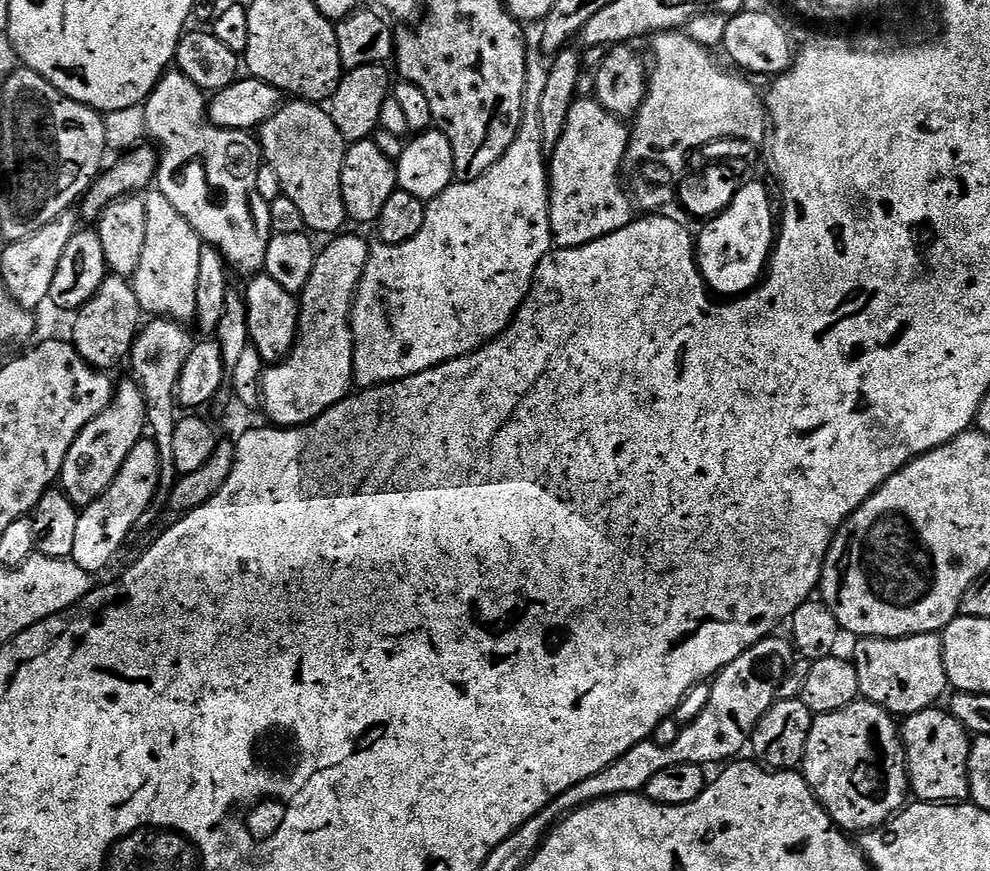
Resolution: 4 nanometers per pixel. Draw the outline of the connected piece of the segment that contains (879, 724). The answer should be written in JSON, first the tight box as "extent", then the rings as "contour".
{"extent":[802,698,910,834],"contour":[[[863,698],[834,714],[813,719],[810,738],[806,742],[802,775],[836,827],[848,834],[863,834],[891,820],[905,807],[910,796],[908,759],[904,753],[901,729],[892,713]]]}

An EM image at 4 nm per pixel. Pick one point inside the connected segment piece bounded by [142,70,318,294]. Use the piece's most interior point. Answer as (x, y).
(210, 175)

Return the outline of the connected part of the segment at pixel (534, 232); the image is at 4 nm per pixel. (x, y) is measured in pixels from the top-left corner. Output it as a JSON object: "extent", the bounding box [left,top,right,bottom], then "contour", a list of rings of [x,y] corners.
{"extent":[352,51,553,389],"contour":[[[529,51],[528,54],[526,82],[524,83],[524,113],[518,134],[514,138],[514,142],[510,142],[510,150],[506,150],[506,154],[502,154],[498,163],[490,166],[490,170],[486,170],[486,174],[482,174],[482,178],[453,182],[449,188],[442,190],[442,194],[438,194],[438,198],[427,201],[426,222],[422,222],[422,230],[418,230],[418,234],[414,234],[414,238],[410,238],[410,242],[402,242],[401,244],[376,242],[371,245],[366,270],[362,274],[360,284],[356,287],[356,299],[352,301],[352,341],[356,343],[352,374],[355,383],[361,389],[375,388],[378,384],[389,384],[392,380],[401,380],[407,376],[437,368],[439,364],[450,362],[452,358],[468,356],[490,343],[491,340],[501,336],[516,316],[520,304],[527,298],[532,279],[542,262],[542,258],[546,253],[553,251],[550,206],[548,205],[550,168],[546,163],[546,149],[542,138],[542,118],[538,118],[542,93],[546,90],[548,64],[546,60],[543,60],[545,57],[539,51],[536,51],[537,53],[535,51]]]}

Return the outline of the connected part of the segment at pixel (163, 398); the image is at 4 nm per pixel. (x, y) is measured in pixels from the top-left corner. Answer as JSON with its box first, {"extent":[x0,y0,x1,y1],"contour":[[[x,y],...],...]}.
{"extent":[130,318,194,531],"contour":[[[152,318],[141,327],[132,343],[130,365],[132,364],[131,379],[140,387],[146,402],[147,427],[150,429],[150,439],[156,444],[159,454],[159,485],[155,490],[150,507],[146,509],[137,524],[139,531],[148,529],[167,509],[170,492],[179,480],[179,472],[174,466],[174,426],[178,419],[176,403],[176,383],[182,374],[182,366],[190,358],[190,350],[194,337],[187,332],[183,323],[163,318]]]}

